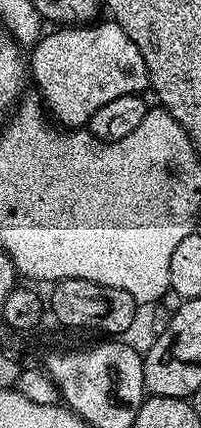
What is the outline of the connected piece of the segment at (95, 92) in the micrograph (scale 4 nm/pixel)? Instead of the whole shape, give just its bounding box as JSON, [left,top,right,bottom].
[27,21,149,128]

